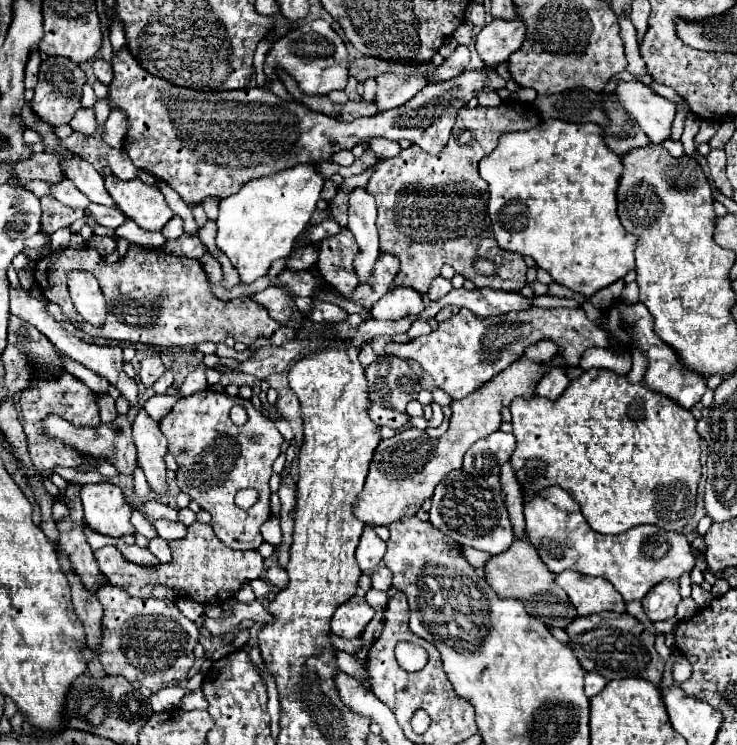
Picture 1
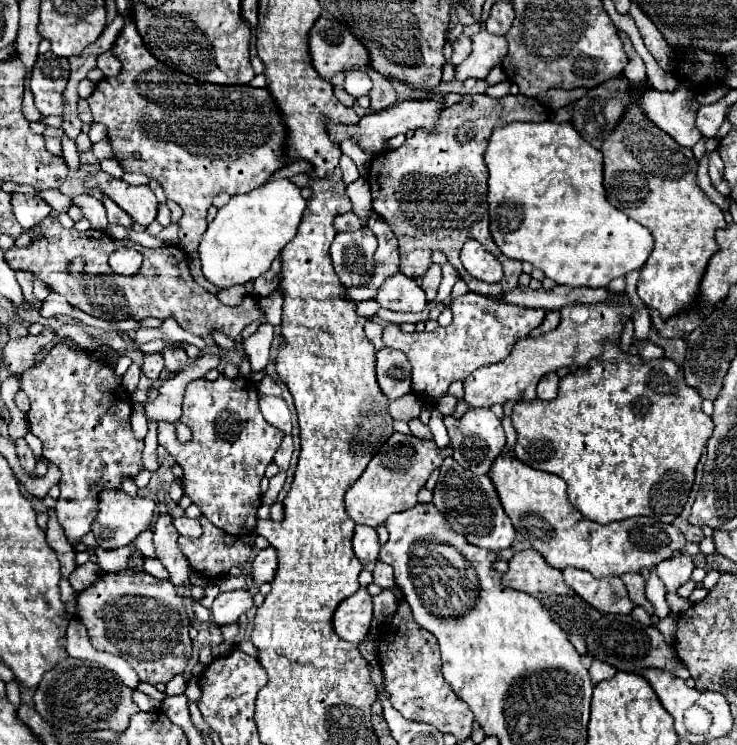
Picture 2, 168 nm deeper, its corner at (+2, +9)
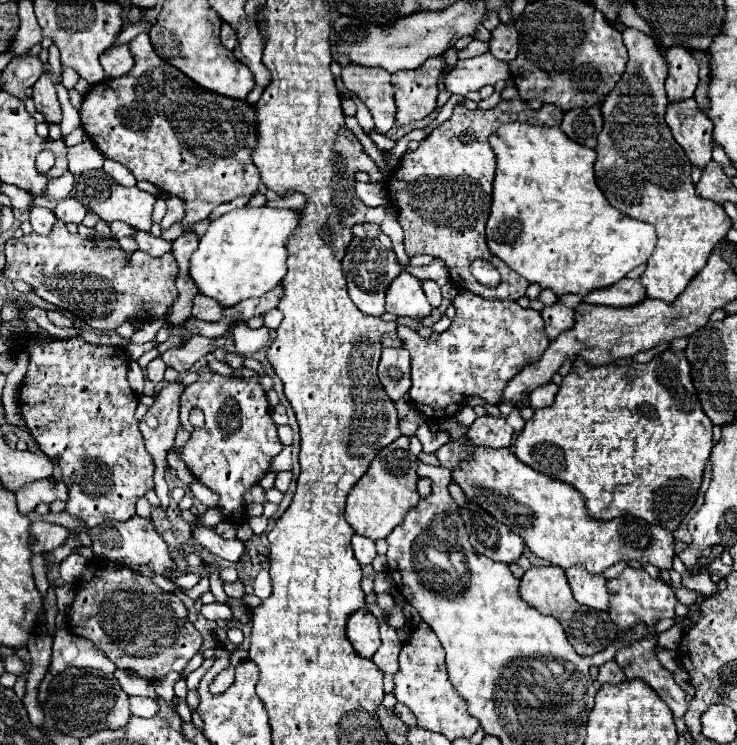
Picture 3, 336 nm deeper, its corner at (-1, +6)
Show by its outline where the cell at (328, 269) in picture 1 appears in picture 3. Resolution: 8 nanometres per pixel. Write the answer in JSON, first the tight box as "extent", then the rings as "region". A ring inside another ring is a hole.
{"extent":[343,237,401,317],"region":[[[355,237],[343,257],[343,273],[347,277],[349,295],[353,303],[367,315],[381,317],[385,313],[385,291],[391,281],[401,273],[397,257],[391,249],[385,249],[379,239],[359,239]]]}

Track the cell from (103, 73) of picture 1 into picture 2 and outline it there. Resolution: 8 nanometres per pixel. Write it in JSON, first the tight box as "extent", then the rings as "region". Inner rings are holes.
{"extent":[98,52,122,78],"region":[[[104,52],[104,54],[98,56],[98,68],[104,72],[106,78],[110,78],[110,76],[116,76],[120,72],[122,64],[112,52]]]}

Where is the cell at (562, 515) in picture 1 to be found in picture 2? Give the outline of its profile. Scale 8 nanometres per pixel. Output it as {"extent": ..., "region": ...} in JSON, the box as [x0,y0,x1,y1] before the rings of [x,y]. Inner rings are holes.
{"extent":[488,456,686,576],"region":[[[498,456],[488,472],[496,484],[500,502],[514,528],[538,550],[554,568],[586,568],[592,576],[642,574],[656,564],[672,558],[686,546],[686,538],[674,524],[662,524],[654,518],[626,518],[610,526],[586,520],[566,496],[566,482],[554,474],[520,464],[514,456]]]}

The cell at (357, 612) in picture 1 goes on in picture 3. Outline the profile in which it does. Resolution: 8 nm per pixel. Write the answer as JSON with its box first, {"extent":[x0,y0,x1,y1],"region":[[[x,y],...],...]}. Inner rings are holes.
{"extent":[347,609,381,659],"region":[[[359,609],[355,615],[351,615],[351,619],[347,623],[347,637],[353,645],[353,649],[361,657],[371,659],[381,645],[379,621],[369,611]]]}

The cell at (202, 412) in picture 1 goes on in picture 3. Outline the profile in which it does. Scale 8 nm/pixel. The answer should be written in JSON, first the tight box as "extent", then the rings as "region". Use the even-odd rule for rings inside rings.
{"extent":[181,371,283,523],"region":[[[203,371],[199,379],[181,393],[181,425],[191,435],[187,445],[181,449],[183,461],[197,481],[219,495],[219,507],[227,513],[227,519],[237,523],[243,511],[243,493],[261,481],[269,471],[273,457],[283,449],[261,383],[257,379],[223,377]],[[191,409],[203,411],[203,427],[191,425]]]}

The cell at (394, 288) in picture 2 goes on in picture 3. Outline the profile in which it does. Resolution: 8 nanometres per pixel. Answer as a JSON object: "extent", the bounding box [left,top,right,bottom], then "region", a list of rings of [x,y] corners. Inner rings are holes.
{"extent":[385,271,431,319],"region":[[[403,271],[387,289],[385,309],[393,315],[407,315],[413,319],[423,319],[431,313],[431,305],[423,295],[421,281]]]}

